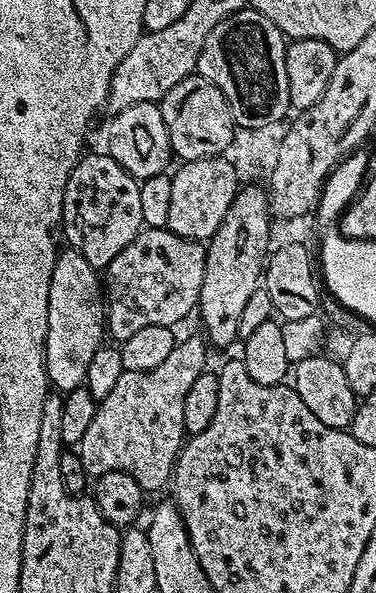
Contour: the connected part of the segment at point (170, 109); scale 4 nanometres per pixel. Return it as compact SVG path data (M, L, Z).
M193 73L177 81L177 85L173 85L169 93L165 93L158 105L161 117L165 117L165 129L169 133L171 150L178 158L180 155L180 160L213 159L222 156L229 149L237 128L235 118L231 116L221 89L217 89L217 85L213 85L205 77Z

